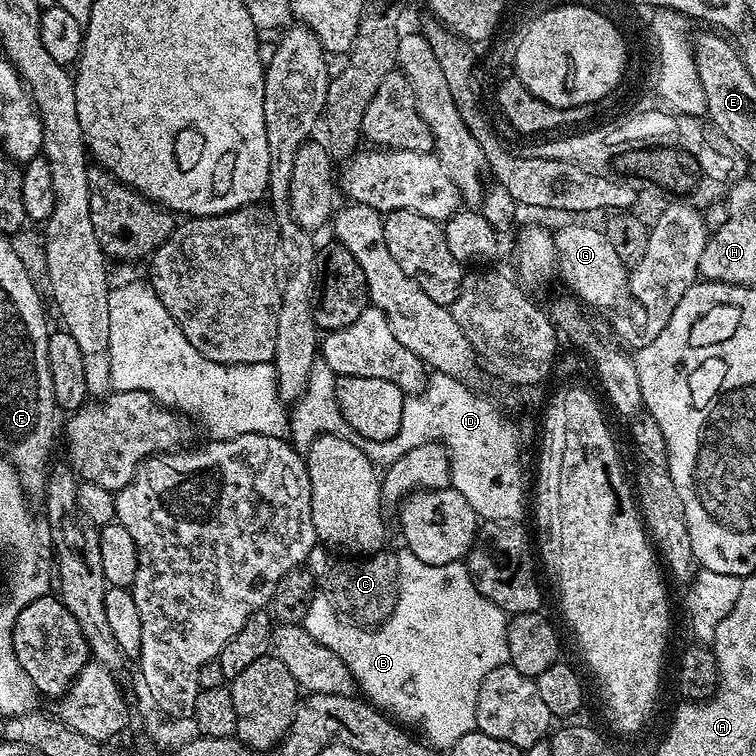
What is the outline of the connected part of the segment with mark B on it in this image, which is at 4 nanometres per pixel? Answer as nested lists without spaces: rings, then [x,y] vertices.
[[[407,550],[399,553],[400,558],[400,593],[396,599],[396,605],[392,612],[387,613],[384,625],[381,623],[376,627],[357,626],[355,623],[349,622],[347,619],[341,618],[336,610],[335,604],[327,595],[317,594],[310,602],[310,610],[306,614],[302,627],[304,627],[317,642],[322,646],[326,646],[330,650],[334,650],[334,654],[338,654],[338,658],[342,660],[350,670],[355,687],[360,688],[365,697],[375,707],[383,710],[385,713],[391,714],[397,721],[403,722],[405,725],[417,724],[424,733],[423,739],[431,744],[434,748],[441,750],[451,750],[454,742],[458,742],[458,738],[462,738],[462,734],[470,734],[476,731],[476,707],[478,706],[478,690],[482,686],[482,682],[486,678],[486,674],[490,674],[490,670],[494,670],[498,666],[508,663],[508,622],[509,617],[494,602],[487,600],[484,595],[474,586],[472,576],[468,573],[467,567],[463,563],[455,564],[427,564],[422,562],[422,558],[414,558],[414,554]]]

